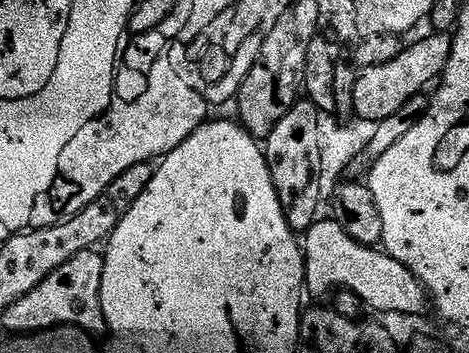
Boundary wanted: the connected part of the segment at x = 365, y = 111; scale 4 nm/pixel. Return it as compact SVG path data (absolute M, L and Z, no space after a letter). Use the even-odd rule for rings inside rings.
M434 32L429 35L423 40L416 41L415 44L407 43L401 54L392 58L392 62L384 62L384 66L372 66L358 72L353 113L357 119L377 122L391 118L409 99L425 93L426 84L433 85L441 77L450 57L452 40L445 32Z

